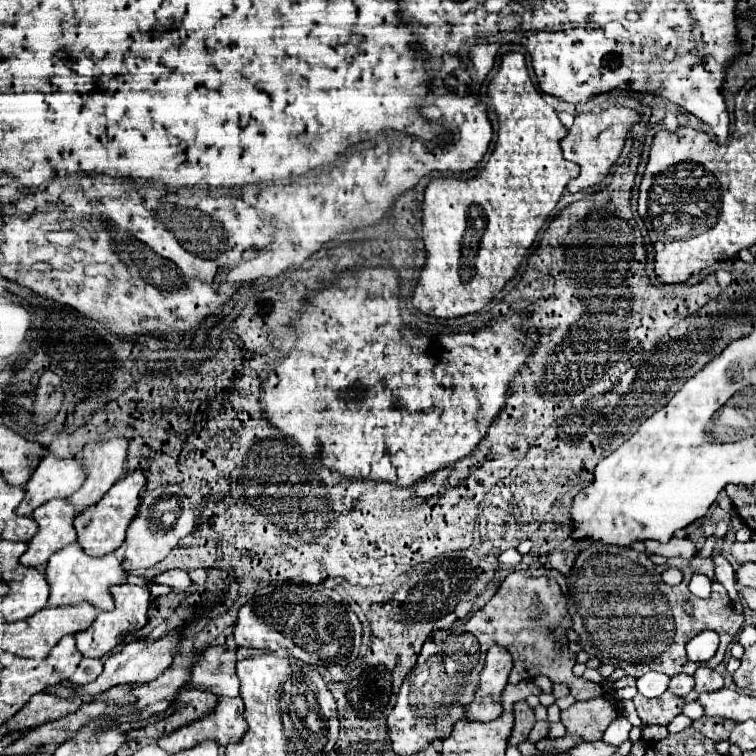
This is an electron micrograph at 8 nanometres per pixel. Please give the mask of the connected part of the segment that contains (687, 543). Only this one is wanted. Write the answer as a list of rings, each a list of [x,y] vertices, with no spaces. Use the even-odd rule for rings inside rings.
[[[672,537],[668,543],[658,543],[658,541],[644,541],[646,551],[654,553],[654,555],[662,555],[662,557],[682,557],[682,559],[690,559],[696,555],[696,547],[694,543],[684,537]]]

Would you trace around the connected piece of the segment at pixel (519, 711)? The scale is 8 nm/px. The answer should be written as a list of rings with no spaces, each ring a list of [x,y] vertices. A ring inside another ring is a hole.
[[[518,701],[514,705],[514,717],[516,717],[516,721],[514,721],[514,729],[512,729],[512,735],[508,739],[508,745],[518,745],[520,741],[526,741],[530,729],[536,723],[534,711],[532,711],[532,707],[528,707],[526,701]]]

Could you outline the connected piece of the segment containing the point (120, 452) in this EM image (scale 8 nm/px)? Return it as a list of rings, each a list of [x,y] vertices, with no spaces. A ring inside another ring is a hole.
[[[114,437],[106,441],[90,441],[82,451],[82,465],[86,469],[84,485],[70,497],[76,511],[84,511],[88,505],[98,503],[104,493],[124,475],[124,463],[128,453],[128,439]]]

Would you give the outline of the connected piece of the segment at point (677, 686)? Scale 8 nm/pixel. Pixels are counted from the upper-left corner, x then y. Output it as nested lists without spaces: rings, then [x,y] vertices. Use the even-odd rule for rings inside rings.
[[[674,675],[668,683],[668,691],[678,695],[678,697],[686,697],[694,687],[694,679],[690,675]]]

